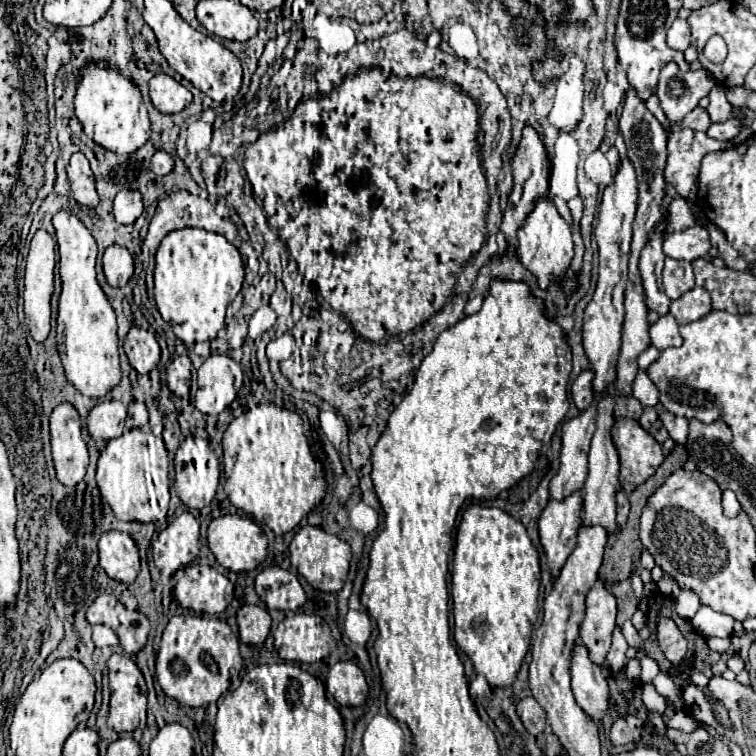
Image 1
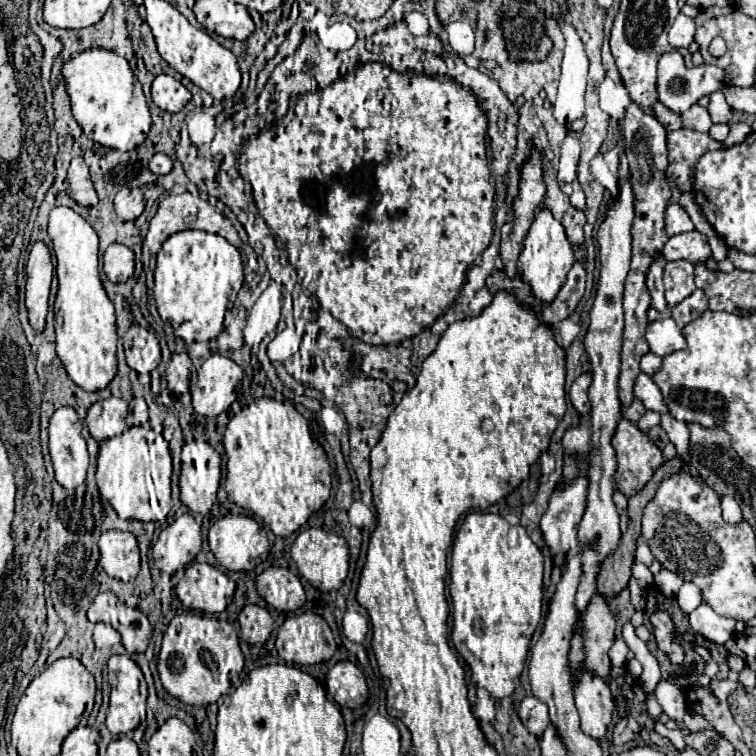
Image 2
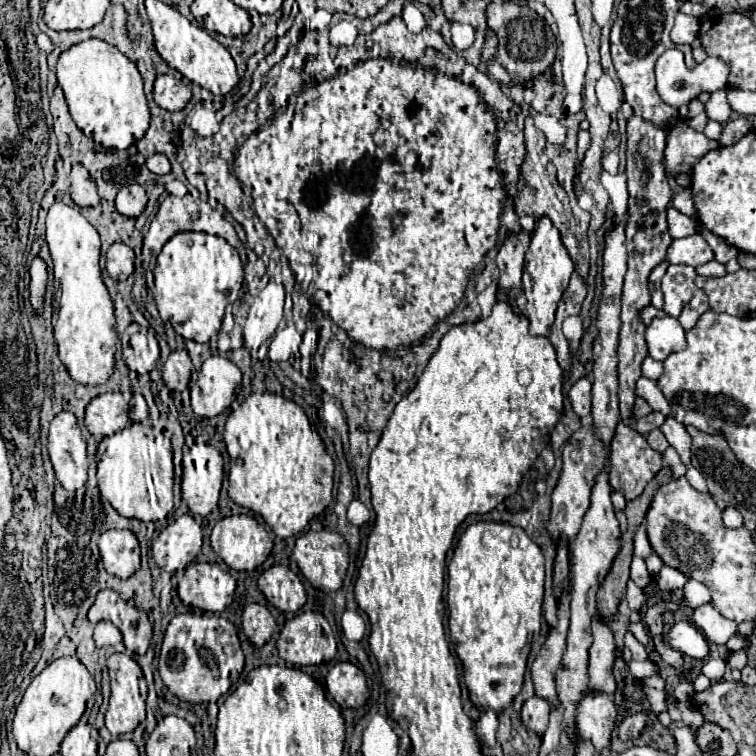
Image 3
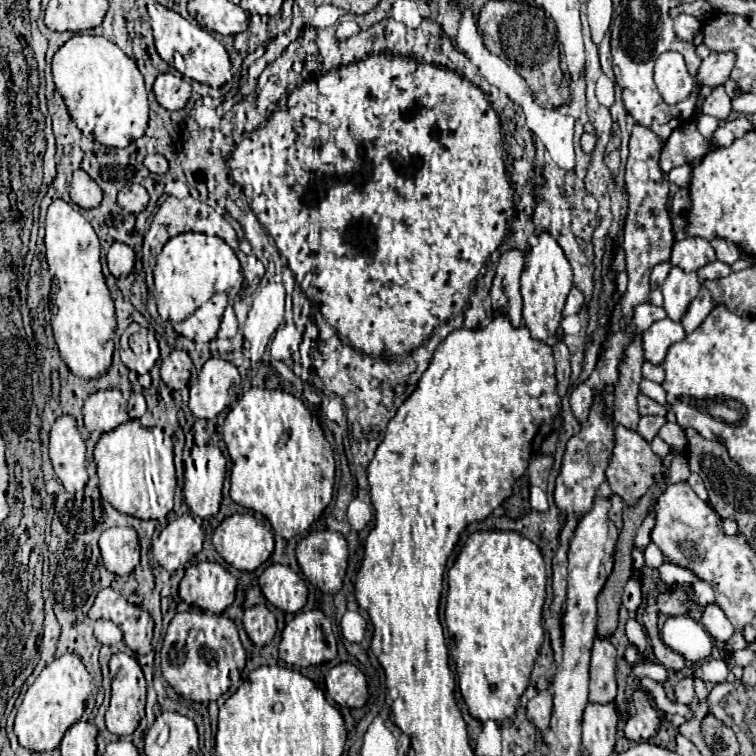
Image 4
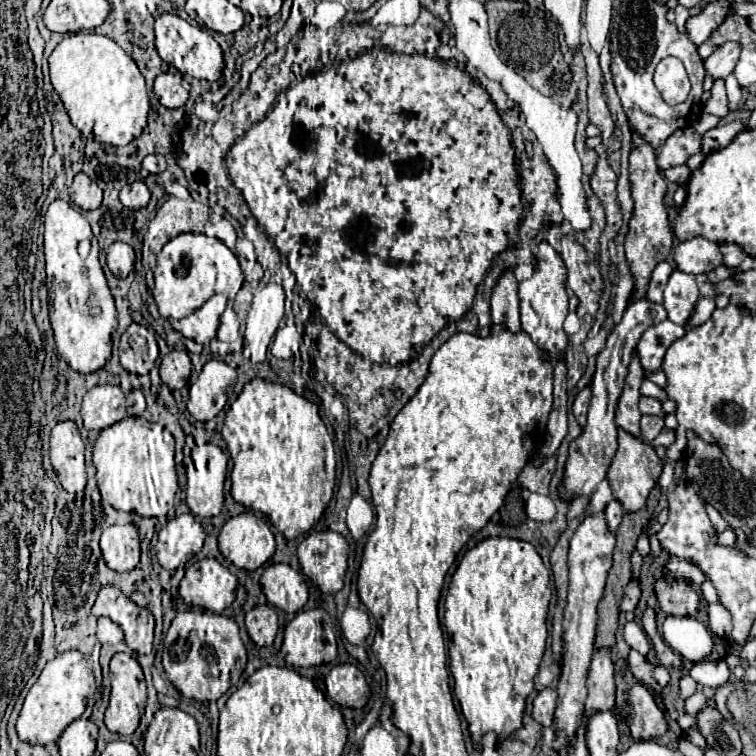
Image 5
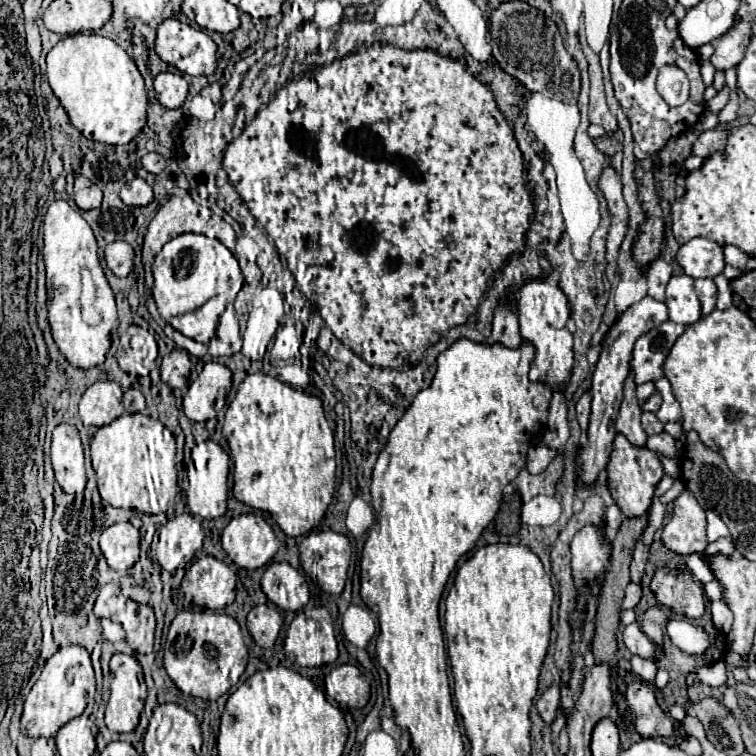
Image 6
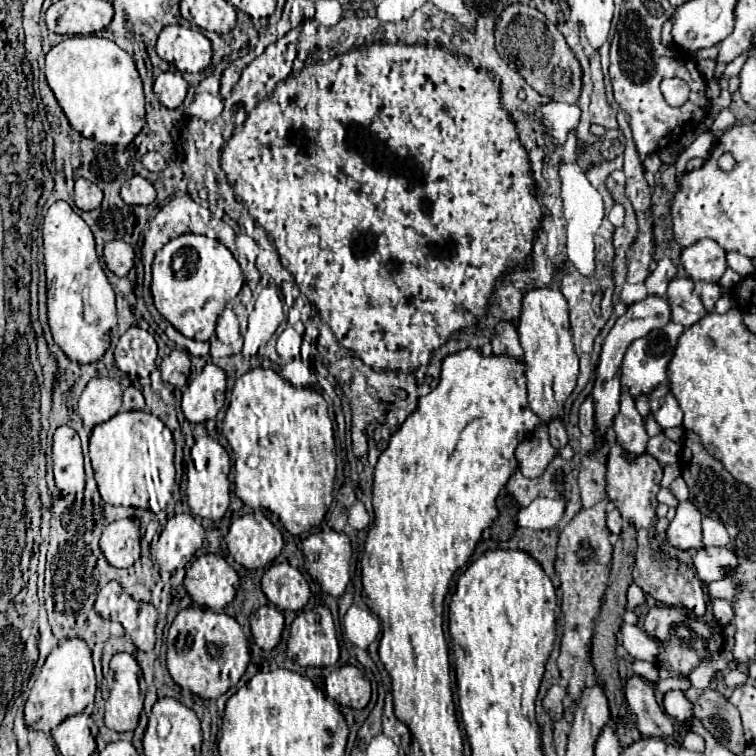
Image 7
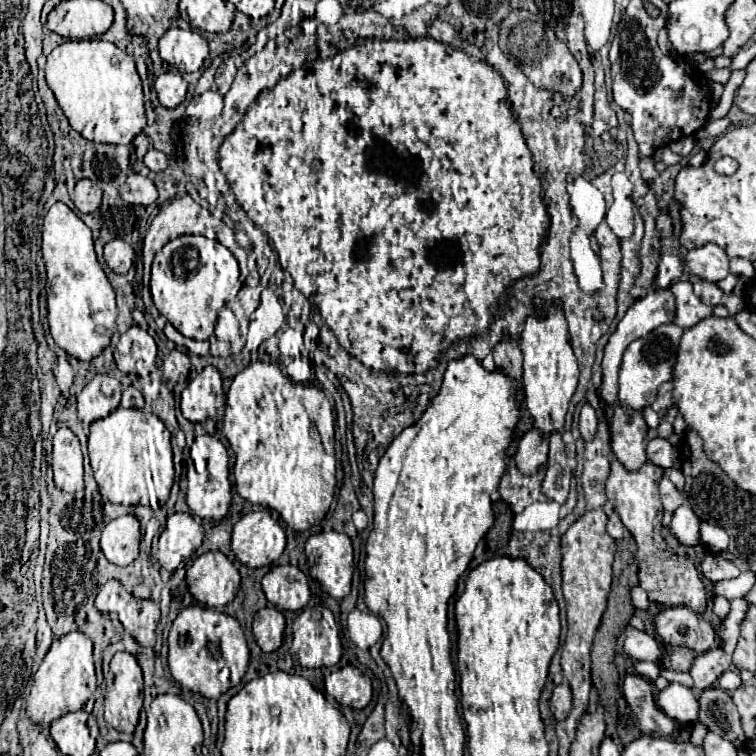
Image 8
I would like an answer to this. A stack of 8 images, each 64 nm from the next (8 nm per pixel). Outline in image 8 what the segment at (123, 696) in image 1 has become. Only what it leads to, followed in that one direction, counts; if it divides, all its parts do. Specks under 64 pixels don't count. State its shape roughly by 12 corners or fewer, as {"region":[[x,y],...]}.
{"region":[[128,652],[110,662],[104,718],[132,734],[142,710],[142,670]]}

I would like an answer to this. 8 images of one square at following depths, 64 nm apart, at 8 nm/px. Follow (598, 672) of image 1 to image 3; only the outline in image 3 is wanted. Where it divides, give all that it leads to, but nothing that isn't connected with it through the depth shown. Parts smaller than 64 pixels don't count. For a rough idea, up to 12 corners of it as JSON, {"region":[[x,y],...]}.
{"region":[[588,690],[578,704],[582,740],[610,748],[614,696]]}

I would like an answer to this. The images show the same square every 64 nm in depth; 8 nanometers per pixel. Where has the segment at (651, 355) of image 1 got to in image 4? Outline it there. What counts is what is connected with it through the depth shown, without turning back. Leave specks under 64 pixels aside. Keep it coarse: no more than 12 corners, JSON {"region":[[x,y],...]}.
{"region":[[644,362],[642,374],[652,382],[664,380],[664,368]]}

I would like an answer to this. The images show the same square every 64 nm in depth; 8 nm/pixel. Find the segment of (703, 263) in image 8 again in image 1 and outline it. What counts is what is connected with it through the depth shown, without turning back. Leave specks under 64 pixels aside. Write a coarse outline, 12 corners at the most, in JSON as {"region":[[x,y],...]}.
{"region":[[692,226],[664,240],[664,254],[696,260],[710,250],[708,232]]}

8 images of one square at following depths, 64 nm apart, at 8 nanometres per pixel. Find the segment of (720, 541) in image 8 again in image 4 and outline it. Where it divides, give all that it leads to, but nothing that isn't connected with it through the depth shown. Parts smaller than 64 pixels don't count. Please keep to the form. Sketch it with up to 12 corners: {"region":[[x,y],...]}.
{"region":[[691,473],[687,482],[699,498],[708,501],[702,478]]}

